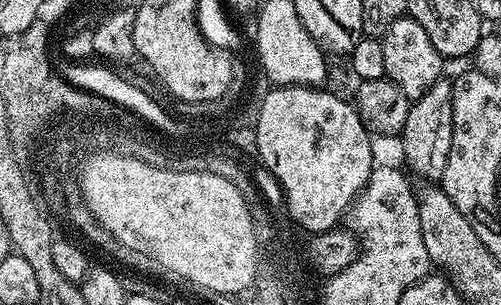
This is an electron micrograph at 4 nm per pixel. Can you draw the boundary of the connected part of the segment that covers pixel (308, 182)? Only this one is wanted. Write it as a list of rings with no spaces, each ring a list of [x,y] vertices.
[[[291,85],[288,89],[280,86],[282,91],[279,95],[274,95],[271,99],[265,102],[265,114],[262,119],[262,130],[260,131],[262,140],[262,150],[264,153],[264,161],[268,161],[268,169],[271,171],[276,179],[280,188],[283,190],[284,202],[288,208],[288,215],[297,226],[299,224],[308,232],[308,235],[315,235],[317,233],[325,233],[331,229],[337,228],[341,224],[340,221],[345,220],[346,214],[352,208],[352,202],[360,195],[361,189],[364,184],[370,179],[372,170],[374,168],[374,160],[372,161],[372,141],[370,130],[365,125],[364,120],[360,118],[359,113],[356,111],[355,104],[343,101],[340,97],[335,97],[332,93],[327,93],[327,88],[313,87],[310,85]]]

